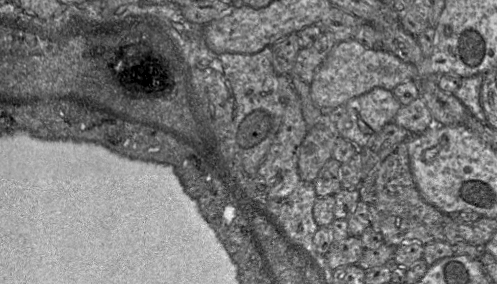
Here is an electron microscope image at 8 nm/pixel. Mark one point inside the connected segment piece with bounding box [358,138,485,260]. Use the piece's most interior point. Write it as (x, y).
(397, 211)

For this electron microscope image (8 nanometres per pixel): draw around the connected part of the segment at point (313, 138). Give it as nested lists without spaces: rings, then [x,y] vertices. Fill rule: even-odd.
[[[322,114],[307,132],[299,152],[298,172],[302,180],[313,182],[324,164],[332,158],[340,134],[329,114]]]

